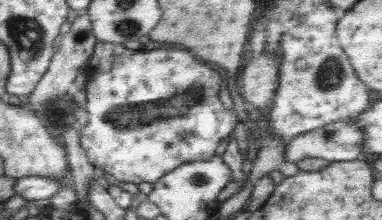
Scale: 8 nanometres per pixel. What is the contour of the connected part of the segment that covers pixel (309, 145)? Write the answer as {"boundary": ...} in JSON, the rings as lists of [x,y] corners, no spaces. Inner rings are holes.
{"boundary":[[[356,115],[299,134],[285,147],[284,159],[299,162],[307,157],[330,161],[355,160],[360,153],[364,134],[356,124]]]}

